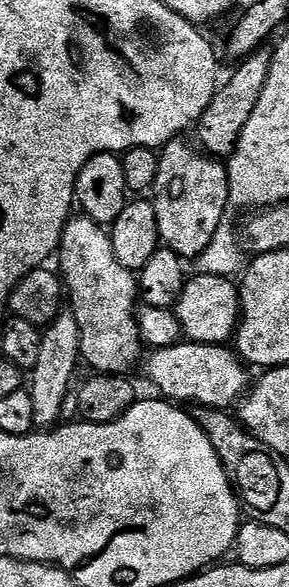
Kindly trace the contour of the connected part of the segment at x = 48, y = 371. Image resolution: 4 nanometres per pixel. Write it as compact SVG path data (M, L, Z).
M62 312L51 325L44 327L39 344L39 360L27 378L27 389L35 412L34 427L53 428L62 421L61 413L65 410L65 397L68 394L70 397L74 389L73 377L77 374L77 362L79 366L81 361L79 324L75 324L72 312Z

